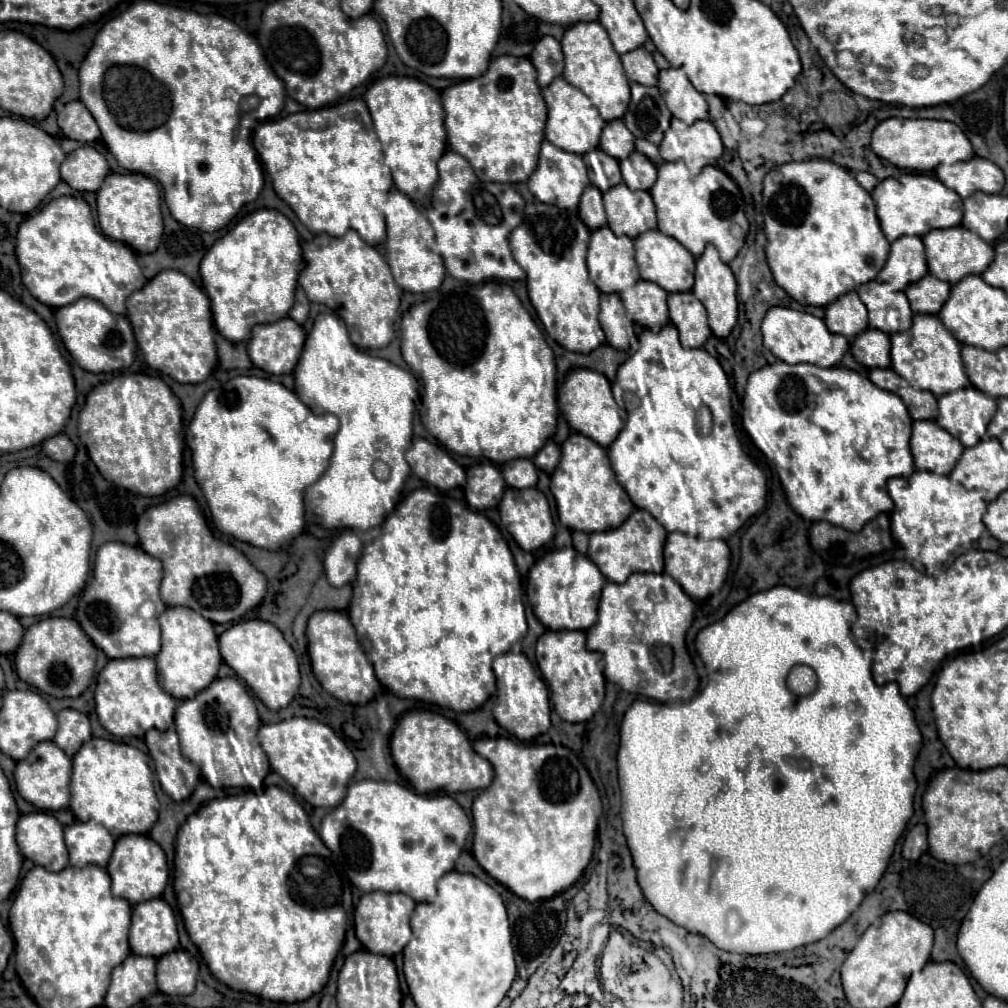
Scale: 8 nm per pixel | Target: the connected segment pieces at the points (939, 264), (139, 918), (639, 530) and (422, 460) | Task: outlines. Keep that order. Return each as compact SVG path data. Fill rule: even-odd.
M962 225L948 227L948 229L932 229L924 237L924 247L926 247L926 261L928 261L928 271L934 277L940 277L942 281L948 283L958 283L966 275L980 275L984 269L990 265L994 257L994 247L976 237L970 229L964 229Z
M156 897L144 901L132 911L130 925L130 949L132 953L162 957L172 949L178 949L178 931L172 907Z
M636 509L624 525L604 531L604 533L590 533L590 547L588 557L598 565L602 575L612 583L624 583L632 573L662 573L664 559L662 549L666 541L666 529L644 509Z
M416 437L412 441L406 453L406 461L412 467L414 475L440 491L464 487L466 483L464 469L450 457L450 453L422 437Z

